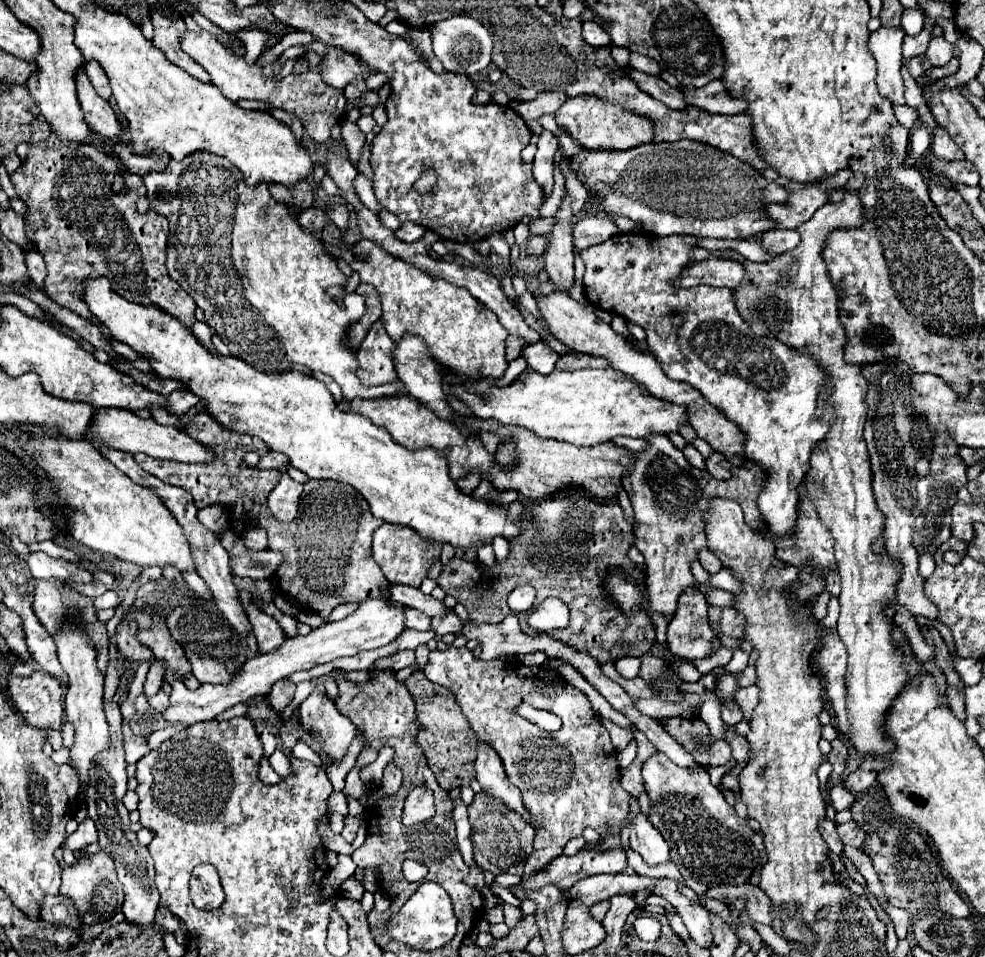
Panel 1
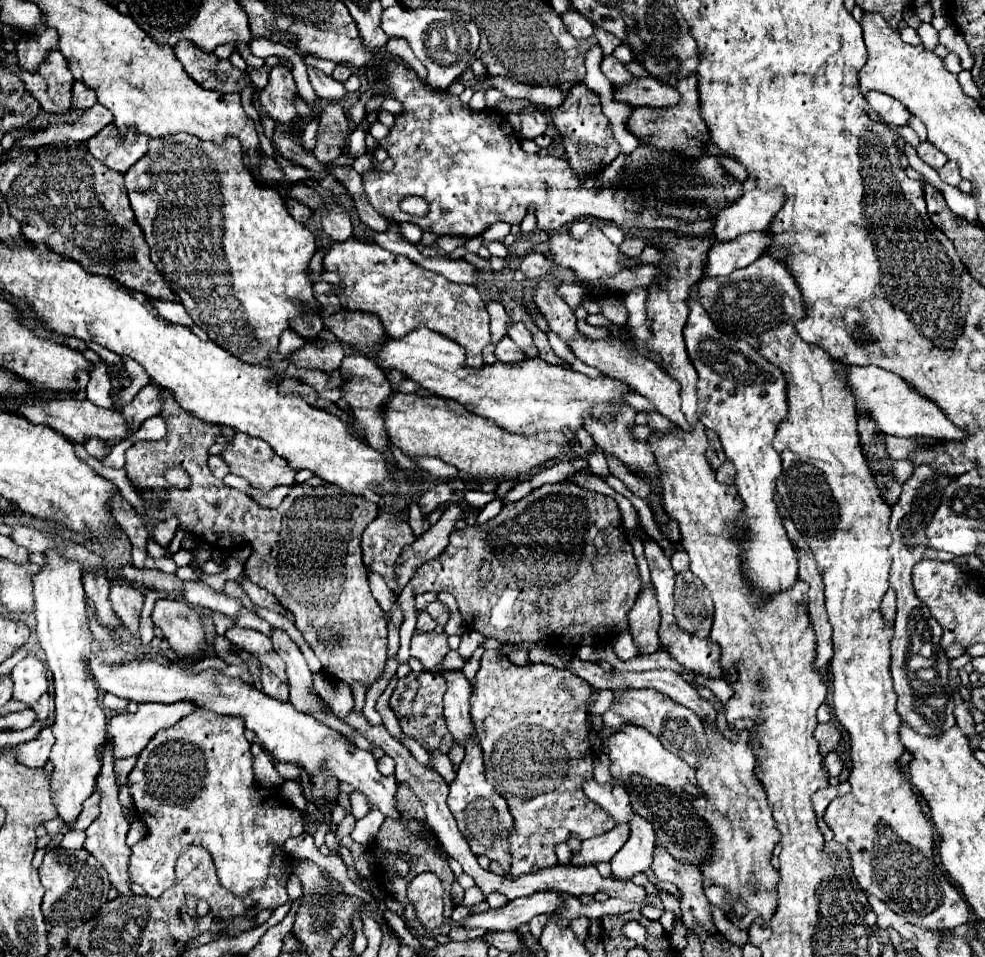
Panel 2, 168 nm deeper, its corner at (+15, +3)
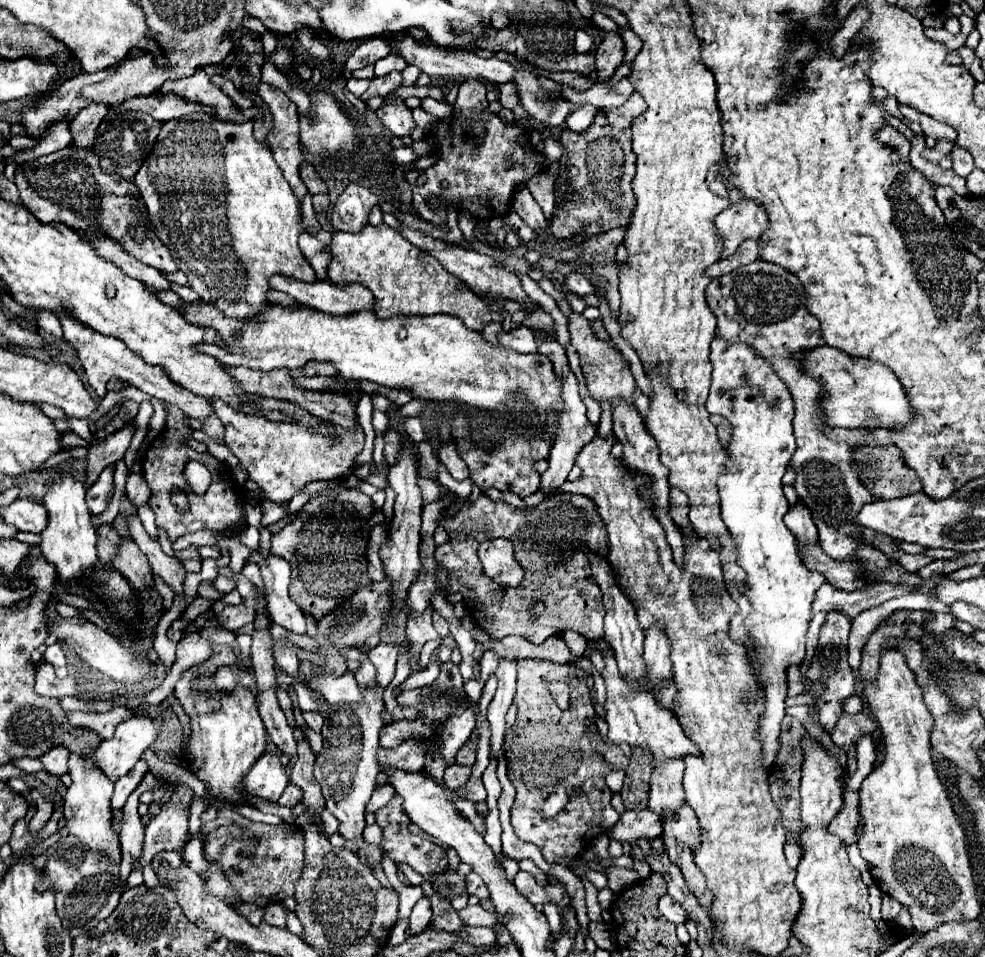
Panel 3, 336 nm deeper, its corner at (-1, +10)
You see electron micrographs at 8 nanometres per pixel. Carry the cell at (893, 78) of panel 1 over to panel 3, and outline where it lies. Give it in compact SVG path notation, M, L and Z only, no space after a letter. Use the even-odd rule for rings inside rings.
M898 104L898 110L900 110L900 114L906 120L918 122L926 136L932 136L932 138L948 138L950 142L954 142L956 132L954 132L952 126L948 126L944 122L938 122L938 120L932 120L930 116L924 116L922 112L916 112L916 108L908 108L908 104Z

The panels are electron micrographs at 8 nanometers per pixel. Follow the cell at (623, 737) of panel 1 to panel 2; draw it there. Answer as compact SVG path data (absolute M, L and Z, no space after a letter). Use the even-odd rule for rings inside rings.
M616 689L614 701L612 701L610 709L602 715L602 719L604 719L604 727L600 733L604 733L604 735L610 735L612 731L616 731L618 725L624 725L624 723L636 723L636 725L646 727L654 737L660 739L660 743L670 753L682 757L690 767L696 767L700 755L708 755L706 731L704 731L704 725L698 719L698 715L692 709L672 701L670 697L666 697L660 691L654 691L654 689Z

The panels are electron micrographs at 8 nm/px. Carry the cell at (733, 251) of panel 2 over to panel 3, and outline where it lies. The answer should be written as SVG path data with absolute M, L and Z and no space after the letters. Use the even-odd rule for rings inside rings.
M754 238L744 240L740 244L740 248L732 256L728 256L728 258L718 260L716 264L712 264L708 268L708 276L710 278L718 278L718 276L724 276L724 274L740 268L740 266L746 266L746 264L758 260L760 258L760 246L758 244L760 244L760 240L754 240Z

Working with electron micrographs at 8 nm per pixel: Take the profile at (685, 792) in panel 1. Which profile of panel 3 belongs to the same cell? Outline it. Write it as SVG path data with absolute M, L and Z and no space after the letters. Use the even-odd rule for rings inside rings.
M596 642L596 650L602 652L602 656L606 658L606 668L602 672L602 678L606 682L606 724L608 724L608 740L614 744L628 744L628 746L638 746L644 748L646 752L652 754L652 766L660 766L666 764L668 760L674 758L684 758L688 754L696 756L696 752L700 752L696 748L696 744L684 734L682 726L678 724L676 716L670 710L664 710L660 706L656 706L654 696L640 688L638 694L632 694L630 688L622 682L614 654L606 652L608 644L606 642Z

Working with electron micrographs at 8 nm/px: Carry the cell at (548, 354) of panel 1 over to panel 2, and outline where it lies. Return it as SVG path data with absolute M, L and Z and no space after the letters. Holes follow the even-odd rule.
M504 337L498 345L496 345L496 351L494 351L496 359L502 361L502 363L518 363L518 361L524 361L526 355L516 347L516 343L510 339L510 337Z

